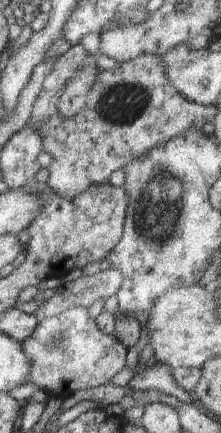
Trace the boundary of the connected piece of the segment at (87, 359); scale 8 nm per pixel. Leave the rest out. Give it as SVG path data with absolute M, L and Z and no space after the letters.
M74 306L60 315L40 321L36 334L23 344L24 354L34 362L28 382L62 400L72 396L76 390L112 382L112 378L126 366L129 351L115 336L106 336L90 311L82 306Z

